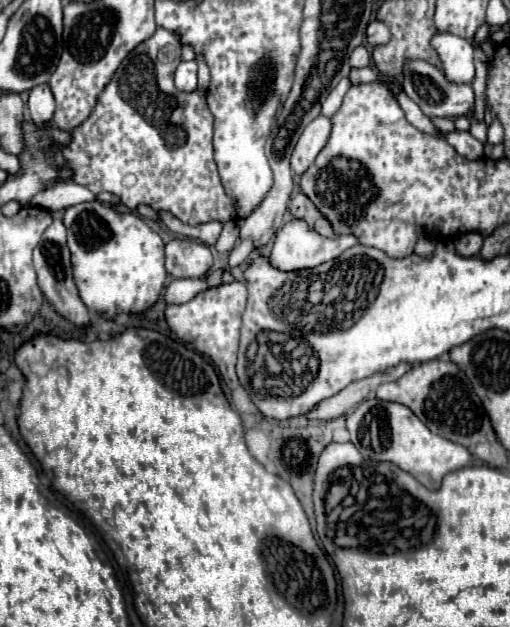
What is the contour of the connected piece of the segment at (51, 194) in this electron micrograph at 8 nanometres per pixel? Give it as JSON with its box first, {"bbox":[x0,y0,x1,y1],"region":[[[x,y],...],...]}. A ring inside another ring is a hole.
{"bbox":[30,181,96,211],"region":[[[70,181],[70,183],[54,185],[52,189],[40,191],[38,195],[32,197],[30,205],[42,207],[42,209],[48,209],[48,211],[56,211],[56,209],[66,209],[66,207],[72,207],[72,205],[78,205],[78,203],[84,203],[84,201],[94,201],[94,199],[96,197],[88,189]]]}

